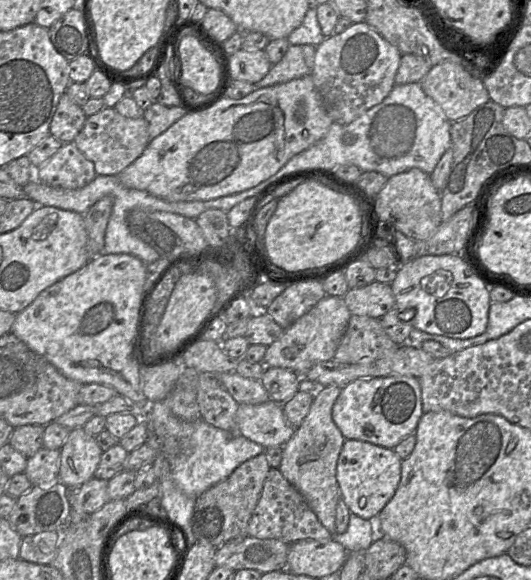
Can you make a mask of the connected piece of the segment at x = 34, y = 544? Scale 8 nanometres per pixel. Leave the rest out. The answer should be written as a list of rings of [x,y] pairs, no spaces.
[[[45,531],[22,537],[19,558],[31,563],[51,564],[61,539],[60,531]]]

